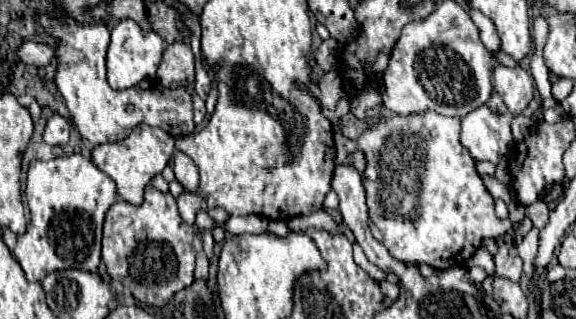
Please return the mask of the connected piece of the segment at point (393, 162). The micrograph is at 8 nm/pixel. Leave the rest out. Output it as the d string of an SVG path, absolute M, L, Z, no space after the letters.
M429 110L429 114L423 114L421 118L387 118L377 122L375 126L367 128L361 138L357 140L357 148L361 148L365 152L367 158L367 168L363 174L363 186L367 190L367 206L369 206L369 216L373 220L373 224L381 230L383 234L383 244L389 250L389 254L403 262L403 264L429 264L437 270L447 270L453 266L465 266L465 262L469 262L469 258L475 254L475 250L481 246L481 242L485 238L497 238L497 236L505 236L511 230L511 222L509 220L497 220L495 218L495 210L493 210L493 198L491 194L485 190L481 176L475 170L475 160L471 158L469 150L465 146L461 146L459 142L459 118L453 116L441 116L441 114L433 114L433 110Z

